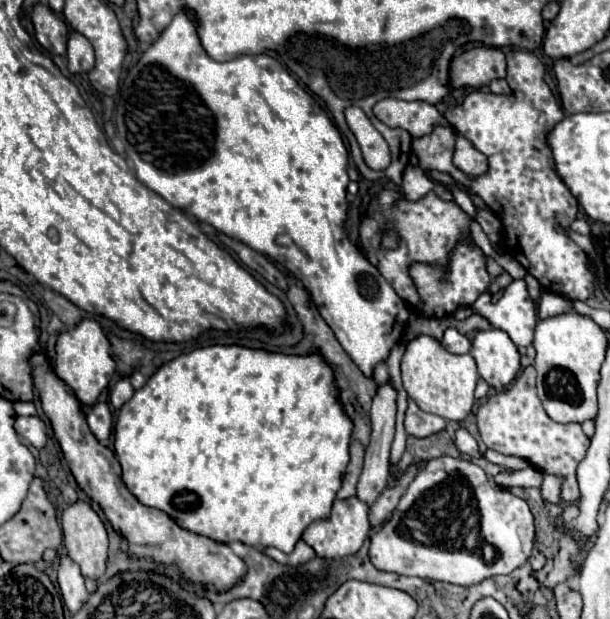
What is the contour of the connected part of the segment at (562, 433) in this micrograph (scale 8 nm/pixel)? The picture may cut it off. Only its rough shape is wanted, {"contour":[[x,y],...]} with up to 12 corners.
{"contour":[[527,365],[475,417],[481,439],[563,479],[577,503],[575,471],[589,437],[545,413]]}

